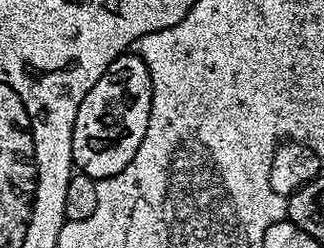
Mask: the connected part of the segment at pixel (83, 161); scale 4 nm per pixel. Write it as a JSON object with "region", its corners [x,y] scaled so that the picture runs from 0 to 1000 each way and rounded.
{"region":[[[395,210],[349,242],[336,274],[275,355],[262,403],[250,403],[250,435],[238,435],[238,484],[225,500],[225,565],[219,569],[219,649],[228,681],[250,702],[269,702],[287,722],[333,718],[386,677],[398,645],[435,597],[435,565],[448,565],[448,516],[460,500],[466,448],[466,310],[460,274],[441,254],[426,214]]]}

